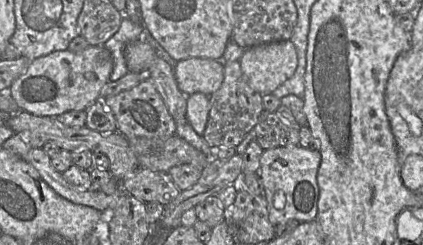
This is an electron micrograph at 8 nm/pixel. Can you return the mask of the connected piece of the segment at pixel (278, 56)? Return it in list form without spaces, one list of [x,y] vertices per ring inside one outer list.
[[[290,40],[247,48],[239,61],[248,84],[260,94],[272,93],[294,74],[298,64]]]

